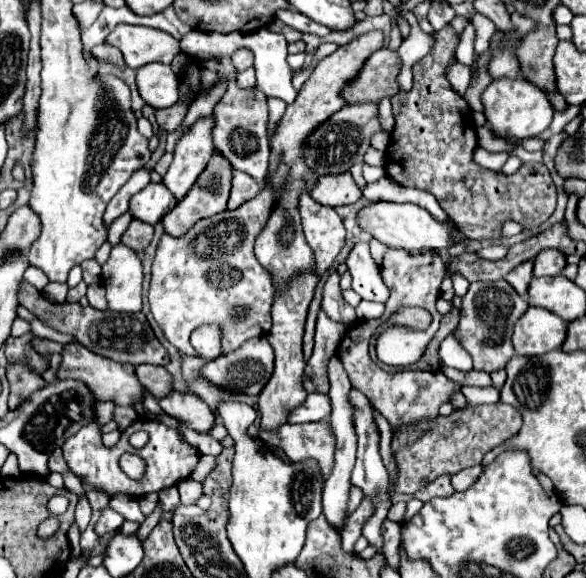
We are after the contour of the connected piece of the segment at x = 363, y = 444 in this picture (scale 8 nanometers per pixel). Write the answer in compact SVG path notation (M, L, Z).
M352 387L350 393L348 393L348 403L354 409L354 429L356 429L356 435L358 435L358 459L356 459L356 467L352 471L352 485L360 487L364 497L370 497L372 505L374 505L374 513L366 519L366 523L362 527L362 535L368 539L368 543L372 547L376 547L376 551L380 555L384 555L384 551L382 551L382 547L384 547L382 523L384 523L392 503L390 503L390 495L388 495L388 471L386 471L384 461L380 457L380 431L378 431L376 421L374 421L374 407L362 391Z

